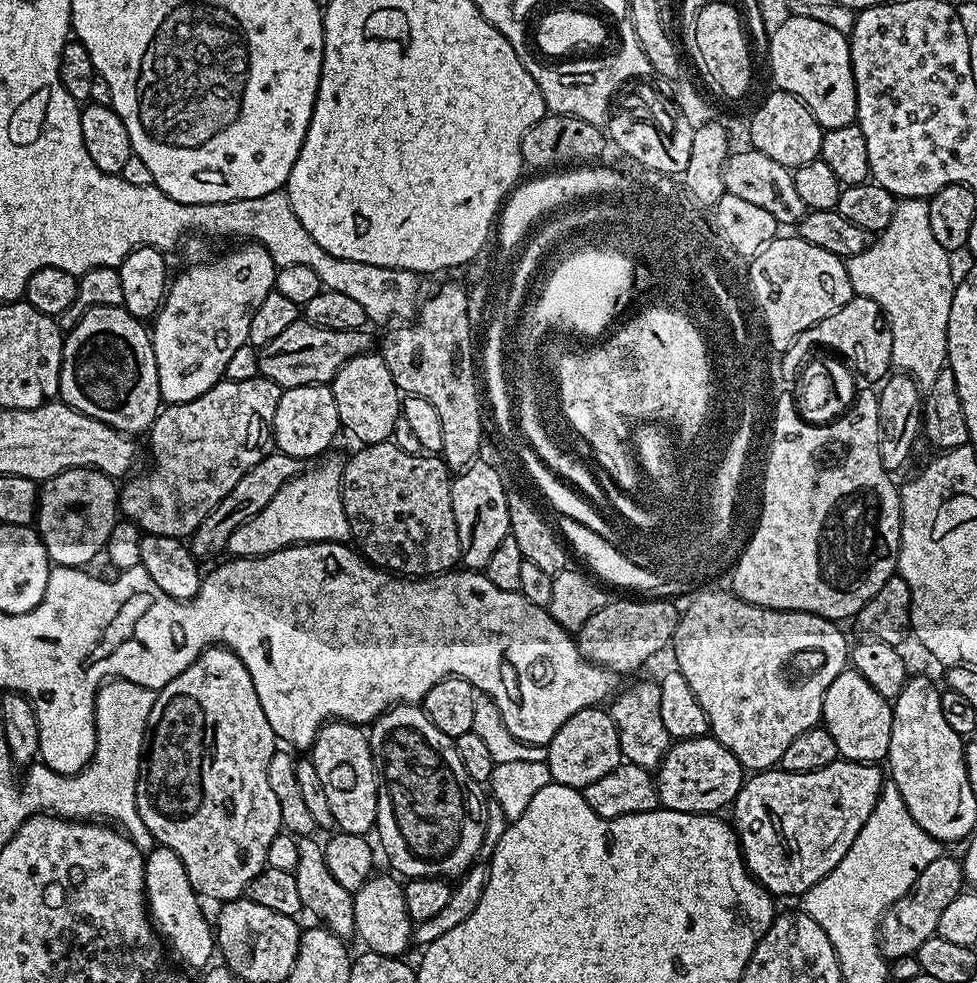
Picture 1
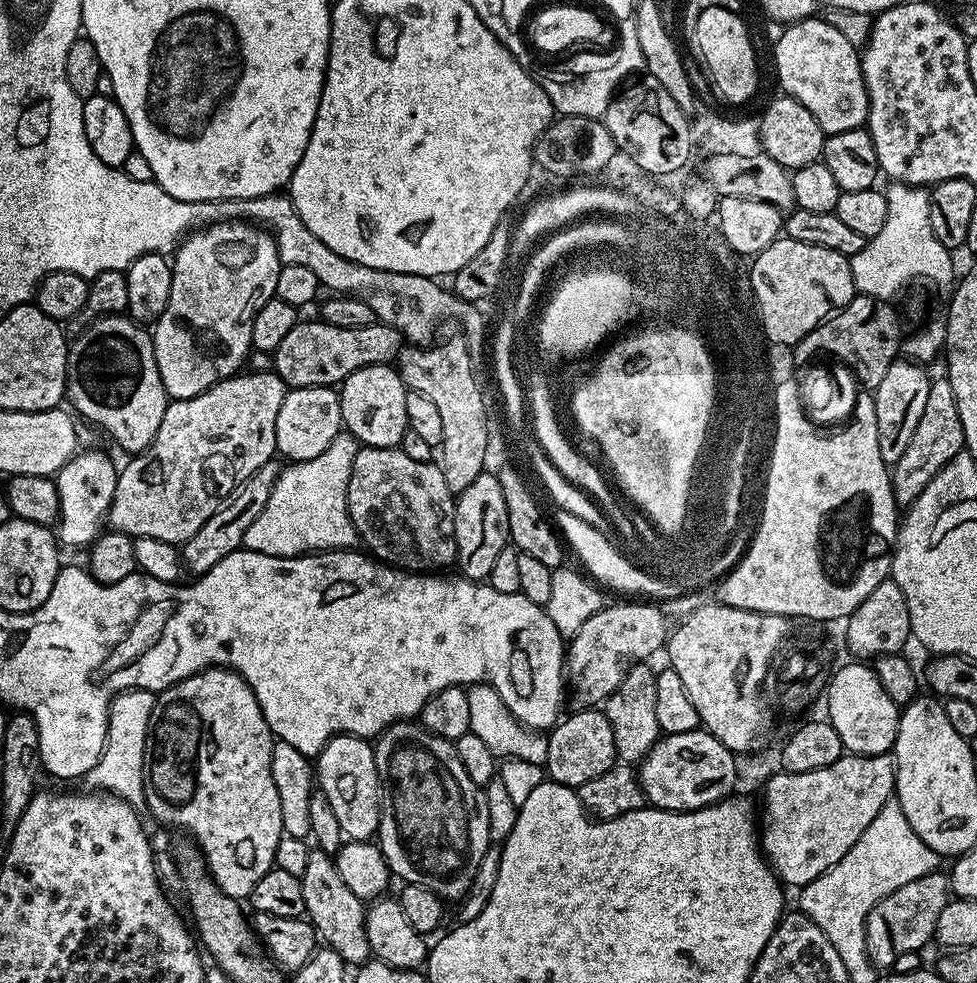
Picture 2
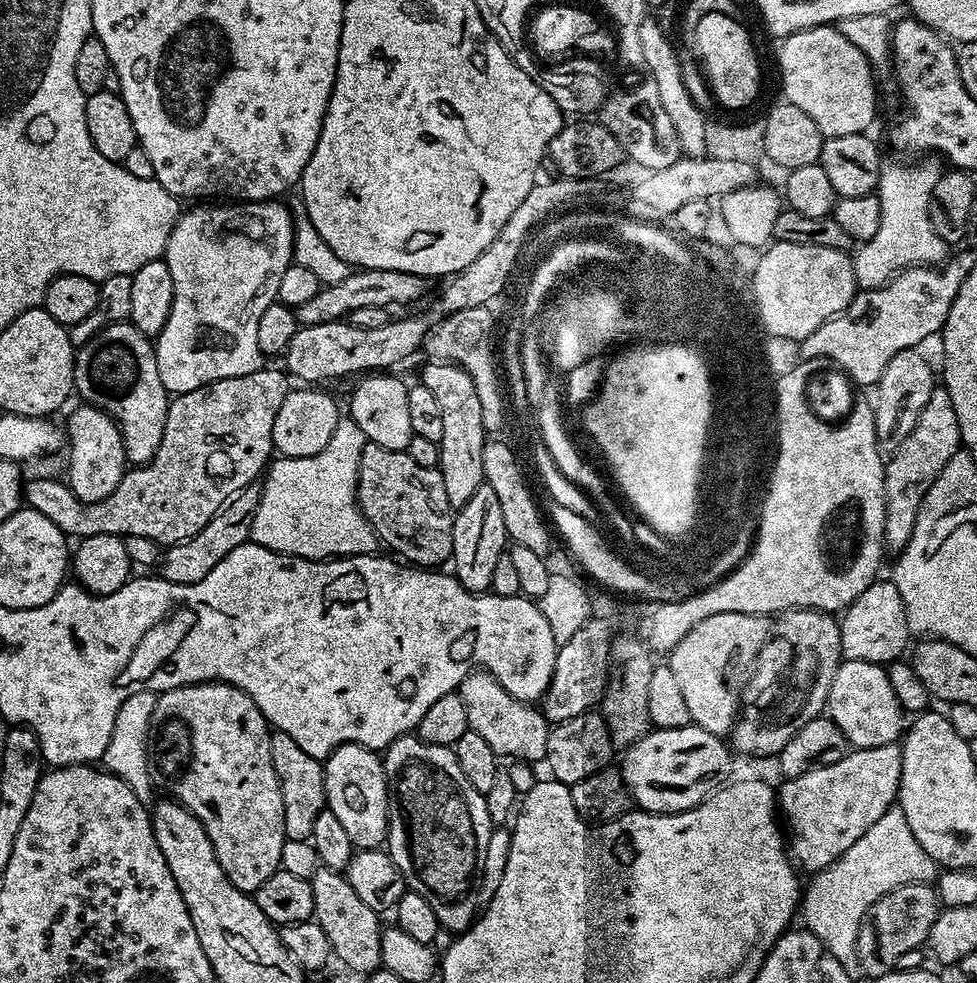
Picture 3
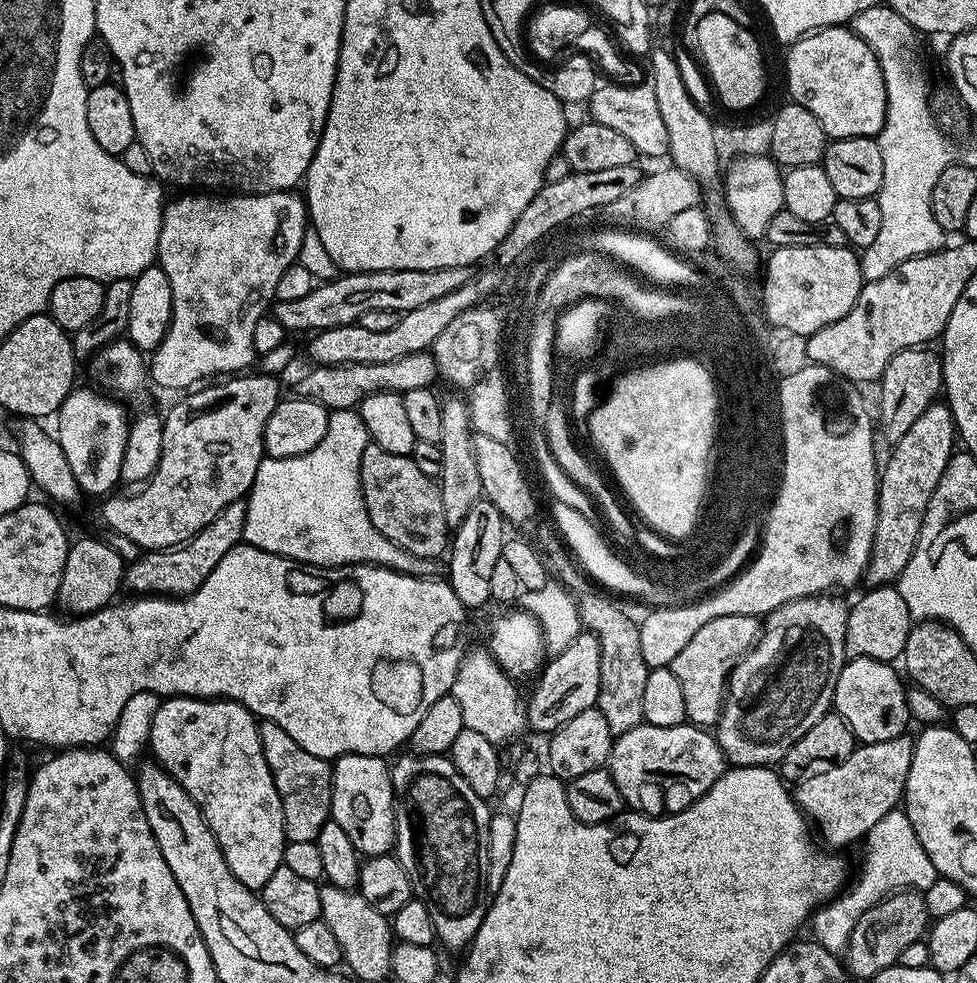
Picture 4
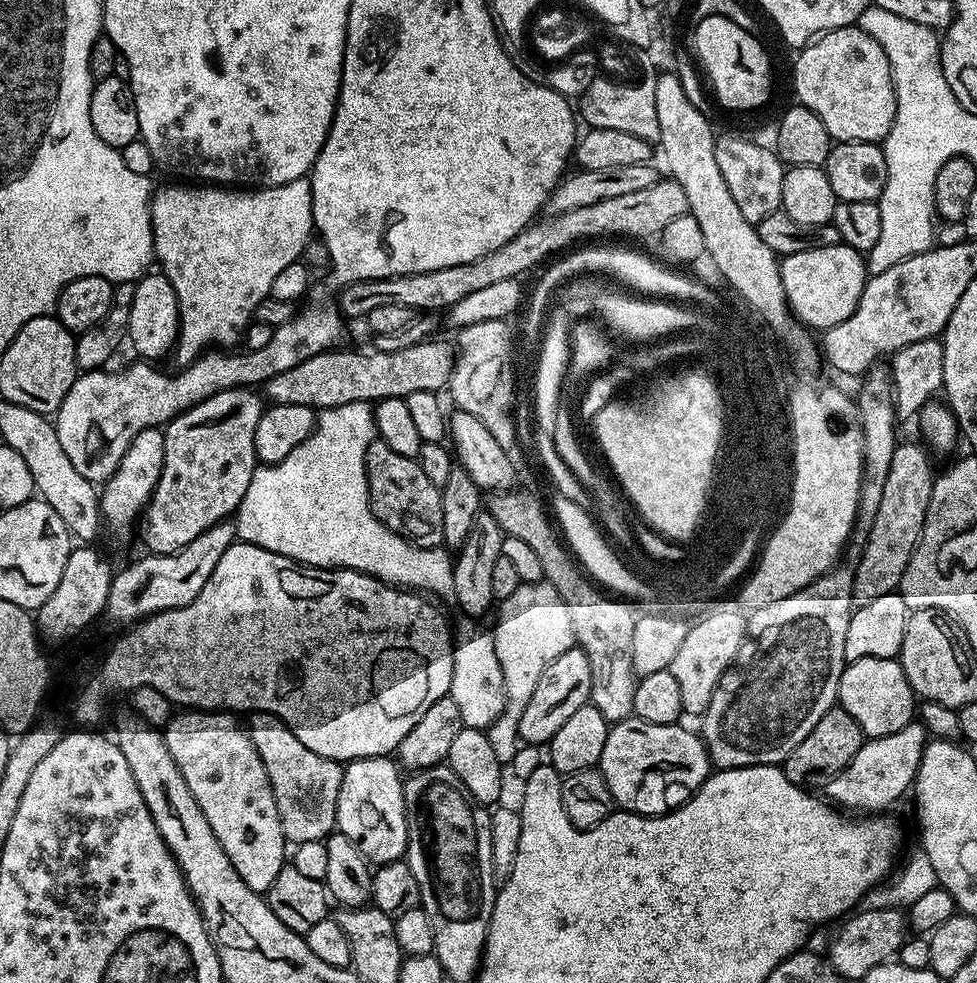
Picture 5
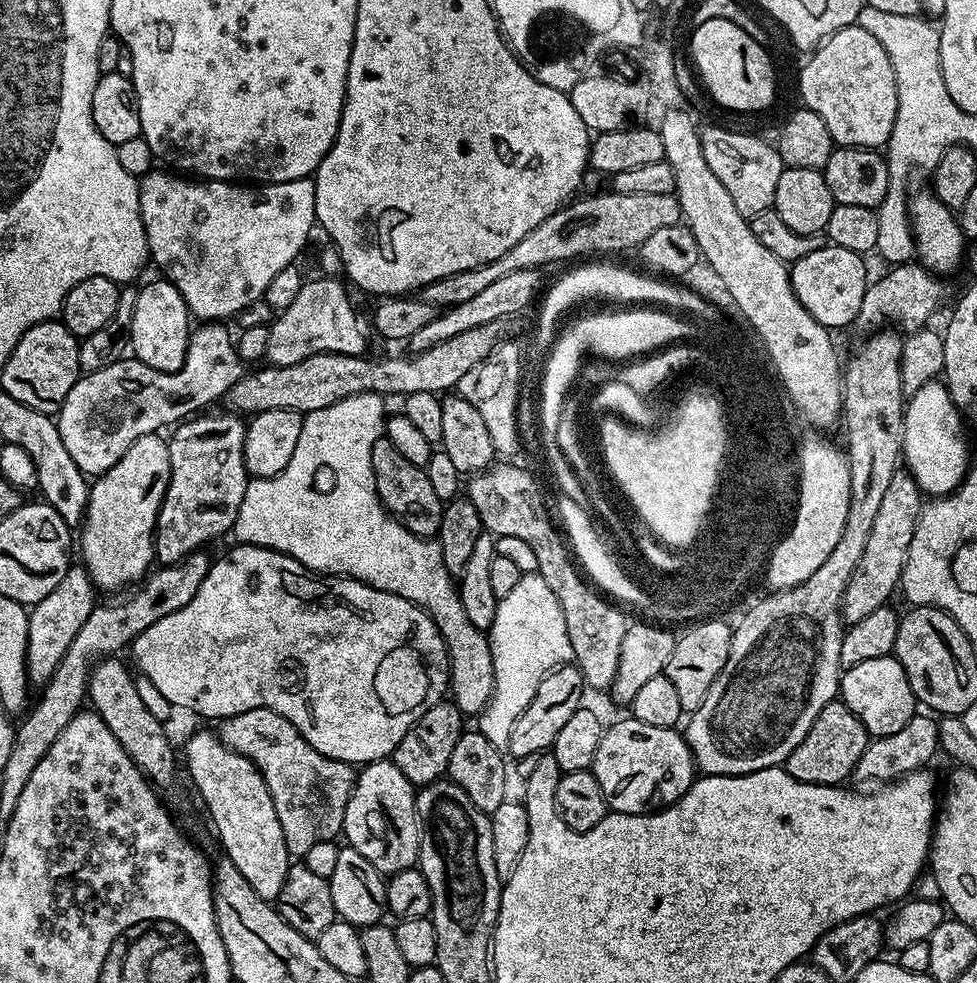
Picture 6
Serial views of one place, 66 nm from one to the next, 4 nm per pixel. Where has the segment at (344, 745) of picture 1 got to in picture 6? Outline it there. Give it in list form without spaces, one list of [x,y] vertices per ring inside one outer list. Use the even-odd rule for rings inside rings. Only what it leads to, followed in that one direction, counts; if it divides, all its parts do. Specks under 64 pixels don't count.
[[[391,759],[374,760],[365,764],[356,773],[356,784],[352,787],[350,798],[346,802],[346,814],[342,836],[347,847],[358,850],[366,862],[370,862],[381,874],[401,872],[413,867],[420,859],[420,819],[416,813],[417,789],[398,770],[398,766]]]

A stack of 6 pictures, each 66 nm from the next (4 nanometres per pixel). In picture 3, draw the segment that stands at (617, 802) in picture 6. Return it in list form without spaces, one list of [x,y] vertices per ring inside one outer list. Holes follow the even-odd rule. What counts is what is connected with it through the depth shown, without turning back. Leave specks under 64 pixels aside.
[[[691,723],[674,730],[652,728],[638,742],[623,749],[624,761],[618,764],[620,773],[628,787],[637,809],[657,814],[671,814],[674,812],[691,813],[711,792],[716,792],[729,783],[732,772],[732,756],[729,745],[721,737],[702,730]]]

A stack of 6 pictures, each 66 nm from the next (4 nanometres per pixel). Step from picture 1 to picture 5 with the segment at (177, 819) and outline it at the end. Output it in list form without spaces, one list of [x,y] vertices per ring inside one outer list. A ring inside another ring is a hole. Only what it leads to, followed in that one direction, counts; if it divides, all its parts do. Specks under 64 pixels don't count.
[[[180,710],[163,725],[162,735],[166,750],[170,750],[178,770],[182,770],[182,778],[186,778],[186,786],[190,786],[190,794],[194,794],[198,806],[202,806],[202,814],[206,814],[214,838],[222,842],[226,858],[230,858],[234,870],[238,870],[242,882],[246,882],[250,890],[264,894],[274,878],[278,878],[278,870],[284,868],[286,841],[266,766],[262,766],[262,758],[258,758],[258,750],[254,750],[254,742],[241,721],[239,724],[235,719],[239,720],[228,710]]]

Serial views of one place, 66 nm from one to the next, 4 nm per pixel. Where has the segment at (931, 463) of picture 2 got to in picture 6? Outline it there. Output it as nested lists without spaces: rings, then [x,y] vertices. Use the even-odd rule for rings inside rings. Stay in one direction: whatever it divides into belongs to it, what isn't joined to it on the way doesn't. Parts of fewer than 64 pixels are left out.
[[[898,470],[894,478],[890,478],[890,486],[886,486],[886,494],[874,518],[870,538],[866,538],[866,550],[862,550],[862,558],[858,558],[858,566],[854,566],[854,574],[850,574],[850,582],[846,582],[846,590],[840,599],[840,614],[845,625],[861,622],[874,610],[885,607],[892,591],[901,587],[921,507],[922,493],[916,479],[906,470]]]

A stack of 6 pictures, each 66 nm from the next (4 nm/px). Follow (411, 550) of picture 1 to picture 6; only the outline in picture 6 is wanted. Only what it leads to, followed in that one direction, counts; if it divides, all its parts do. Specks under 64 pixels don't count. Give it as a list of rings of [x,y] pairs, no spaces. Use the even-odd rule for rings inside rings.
[[[383,435],[374,442],[374,450],[370,450],[370,462],[374,466],[374,482],[376,493],[383,502],[385,508],[400,521],[406,530],[410,530],[416,536],[432,538],[440,531],[442,514],[444,513],[445,501],[434,494],[434,486],[430,486],[430,478],[426,478],[423,467],[410,458],[406,458]]]

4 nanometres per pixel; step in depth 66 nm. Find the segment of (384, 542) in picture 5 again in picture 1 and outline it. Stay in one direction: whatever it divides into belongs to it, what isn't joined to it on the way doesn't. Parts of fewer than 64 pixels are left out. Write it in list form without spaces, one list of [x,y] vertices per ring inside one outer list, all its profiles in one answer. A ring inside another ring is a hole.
[[[328,460],[317,466],[313,472],[301,471],[299,476],[288,480],[270,498],[270,502],[252,520],[230,534],[227,551],[233,557],[268,556],[293,544],[318,544],[321,542],[344,542],[352,535],[346,510],[342,506],[339,463]]]

